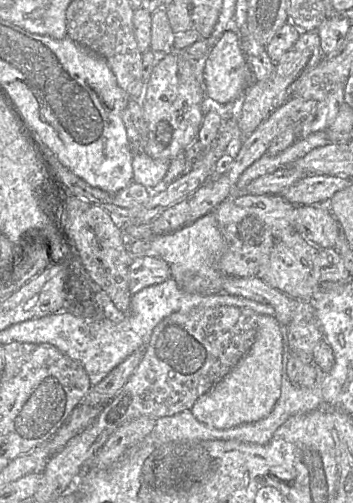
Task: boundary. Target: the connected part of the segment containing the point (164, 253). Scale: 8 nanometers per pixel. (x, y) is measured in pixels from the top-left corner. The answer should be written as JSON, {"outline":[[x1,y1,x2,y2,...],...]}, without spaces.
{"outline":[[209,212,189,226,172,233,152,237,146,256,161,258,167,262,171,269,172,278,181,289,186,291,184,280,191,274,209,278,223,275,219,272,217,265,225,249,226,242,218,229,215,214]]}

